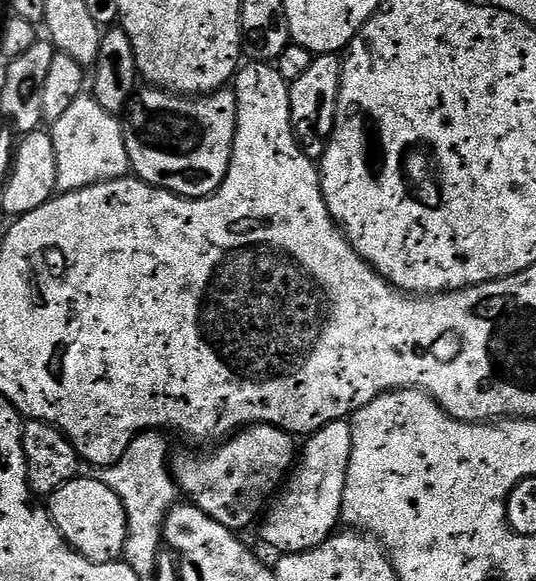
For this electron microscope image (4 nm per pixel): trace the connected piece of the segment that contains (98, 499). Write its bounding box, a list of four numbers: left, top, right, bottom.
[49,476,127,562]

